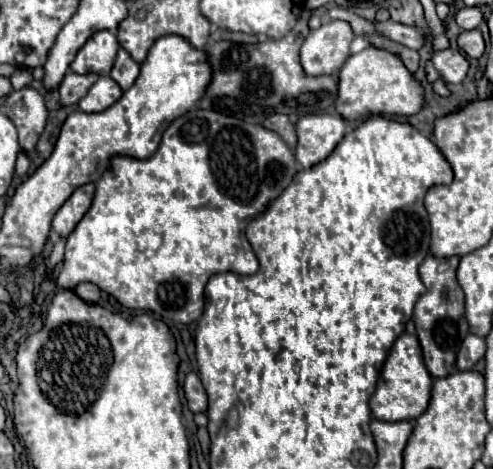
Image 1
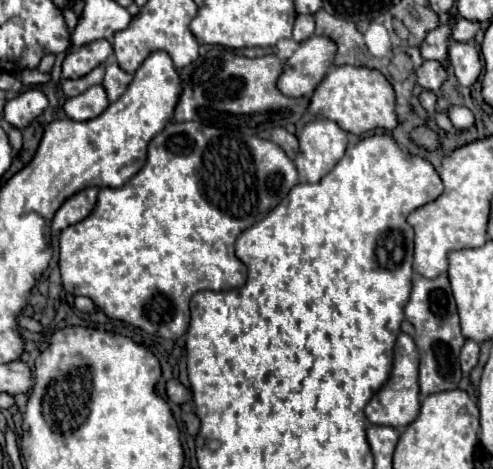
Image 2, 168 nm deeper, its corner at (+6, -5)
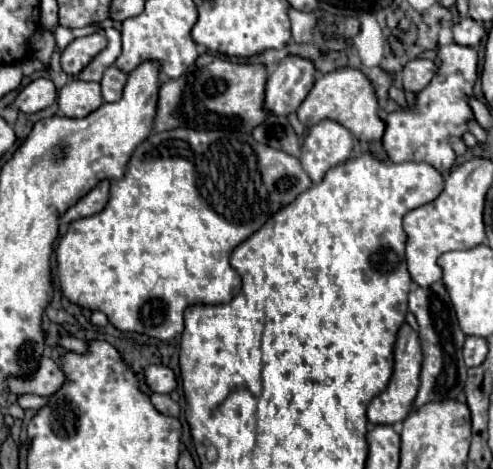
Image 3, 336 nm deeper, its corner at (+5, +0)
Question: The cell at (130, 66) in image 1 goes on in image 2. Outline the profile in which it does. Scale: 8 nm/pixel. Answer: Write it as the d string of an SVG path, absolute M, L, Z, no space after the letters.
M110 60L110 62L108 62L108 68L106 68L104 82L102 82L102 86L104 86L106 94L108 94L108 100L110 100L110 102L118 100L118 98L124 94L124 90L128 88L130 82L132 82L132 74L124 72L124 70L118 66L118 62Z

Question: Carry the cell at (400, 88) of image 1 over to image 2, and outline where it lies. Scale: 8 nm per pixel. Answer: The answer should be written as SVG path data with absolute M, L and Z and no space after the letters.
M364 66L332 68L326 74L326 78L318 84L318 88L314 90L310 104L308 104L308 112L312 116L328 118L328 120L336 122L342 130L352 132L356 136L362 136L376 128L382 128L388 132L394 130L398 124L394 110L396 110L396 96L392 92L392 86L388 84L388 80L384 80L384 76L380 76L380 72L364 68Z

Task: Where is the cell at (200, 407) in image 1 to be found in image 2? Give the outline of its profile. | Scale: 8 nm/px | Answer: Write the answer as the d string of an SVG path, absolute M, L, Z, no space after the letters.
M172 378L172 380L166 382L166 396L168 396L172 402L182 404L182 402L190 400L190 390L186 390L176 378Z

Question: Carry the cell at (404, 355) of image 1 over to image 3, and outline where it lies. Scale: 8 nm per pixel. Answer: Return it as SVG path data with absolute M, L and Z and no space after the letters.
M407 323L401 325L399 335L397 335L397 343L395 343L395 367L393 367L393 377L387 385L387 389L383 393L379 393L377 397L371 399L369 407L367 407L367 419L371 423L387 423L393 425L397 421L403 421L409 411L413 409L413 401L419 389L419 371L421 371L421 345L419 345L419 335L417 331L413 331Z

